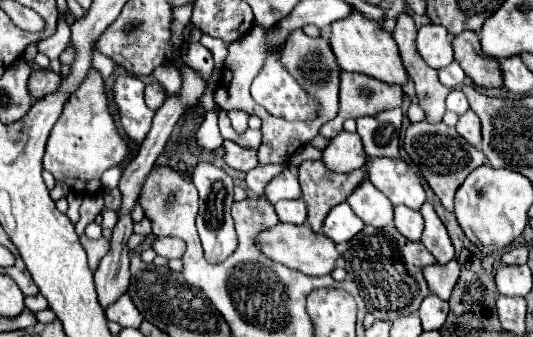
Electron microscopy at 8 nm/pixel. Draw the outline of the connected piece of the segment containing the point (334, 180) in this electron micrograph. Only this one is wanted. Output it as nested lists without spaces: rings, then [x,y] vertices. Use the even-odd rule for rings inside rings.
[[[306,160],[298,168],[298,178],[301,198],[307,202],[307,222],[319,232],[327,212],[339,202],[345,202],[347,196],[351,196],[367,178],[367,172],[365,168],[359,168],[349,174],[337,174],[321,160]]]

